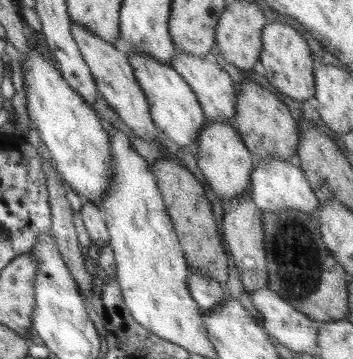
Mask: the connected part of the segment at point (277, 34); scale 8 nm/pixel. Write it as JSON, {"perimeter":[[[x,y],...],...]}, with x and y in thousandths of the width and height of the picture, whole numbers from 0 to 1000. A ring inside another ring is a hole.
{"perimeter":[[[790,58],[756,61],[739,111],[742,145],[734,170],[754,198],[754,226],[830,279],[864,284],[878,276],[892,262],[890,195],[895,189],[867,111],[827,72]]]}

